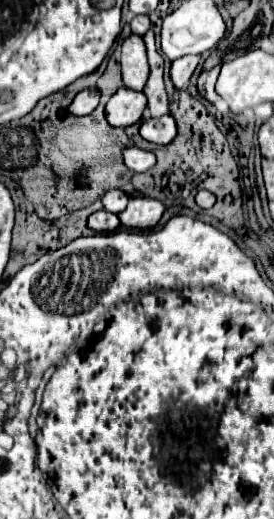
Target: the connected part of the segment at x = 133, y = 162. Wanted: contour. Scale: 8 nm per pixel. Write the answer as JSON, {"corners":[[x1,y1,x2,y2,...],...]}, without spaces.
{"corners":[[128,147,128,149,124,149,124,163,128,169,132,169,136,173,144,173,150,167,154,167,156,157,154,157,154,153,144,151,140,147]]}

